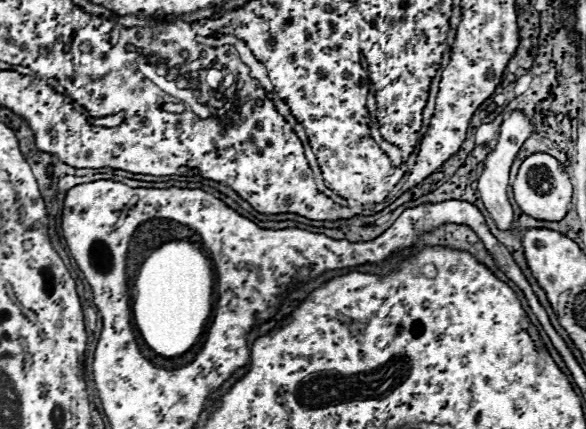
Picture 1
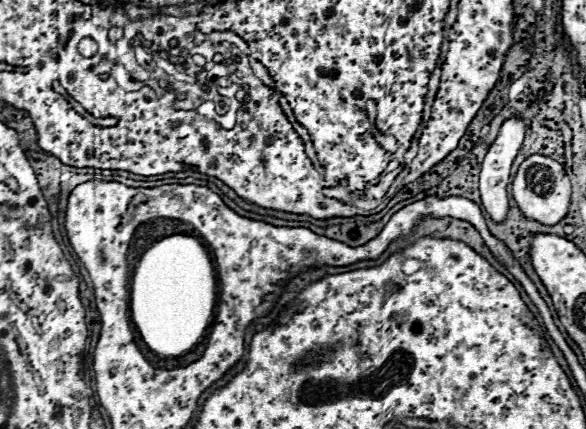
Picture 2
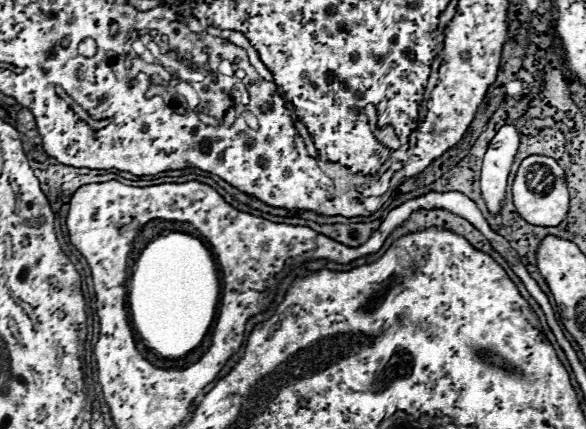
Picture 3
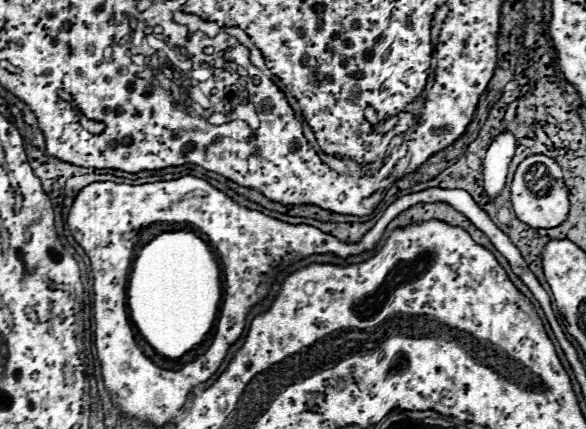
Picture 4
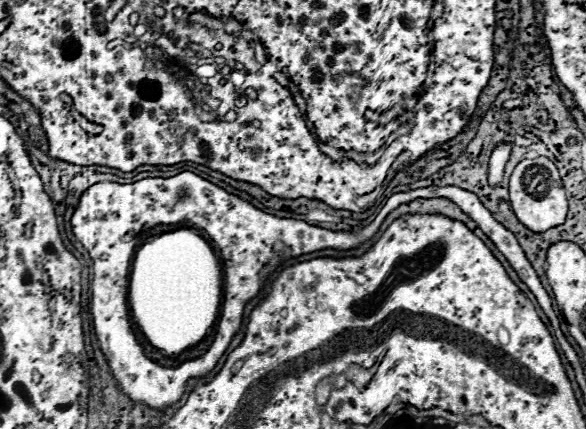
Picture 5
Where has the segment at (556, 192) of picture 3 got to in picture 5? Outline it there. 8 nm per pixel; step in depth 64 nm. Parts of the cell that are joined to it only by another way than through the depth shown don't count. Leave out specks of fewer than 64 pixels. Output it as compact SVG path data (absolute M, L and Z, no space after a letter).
M548 158L522 160L510 176L510 204L516 218L526 228L532 228L532 232L546 232L554 226L564 224L568 202L556 166Z

